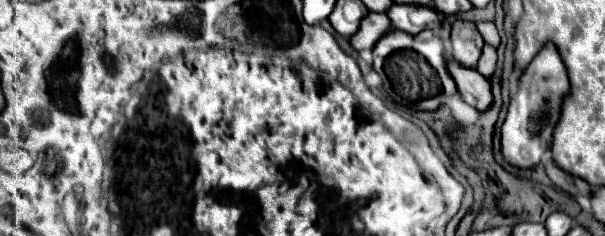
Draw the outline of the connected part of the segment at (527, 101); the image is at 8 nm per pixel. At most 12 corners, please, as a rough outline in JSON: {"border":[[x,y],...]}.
{"border":[[547,42],[517,78],[503,156],[533,168],[551,148],[569,94]]}

